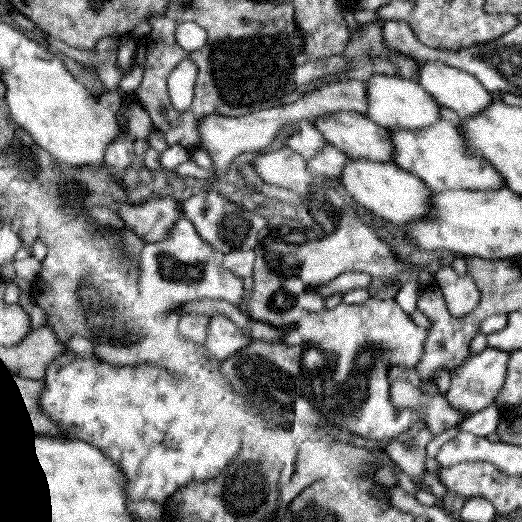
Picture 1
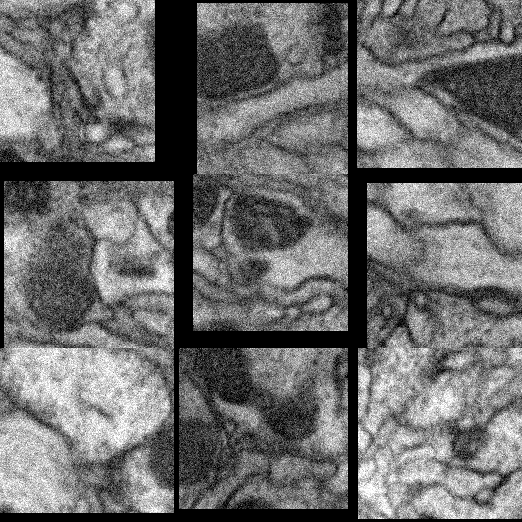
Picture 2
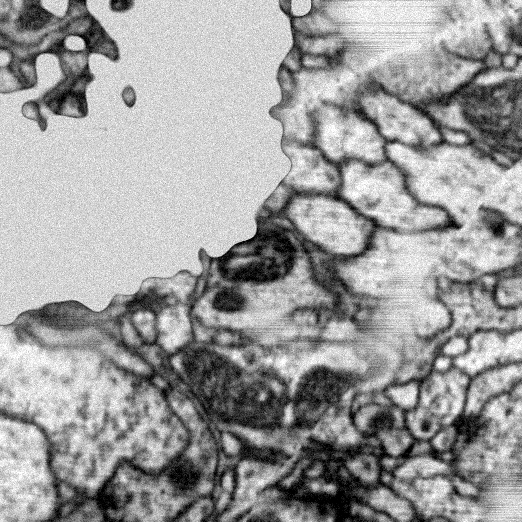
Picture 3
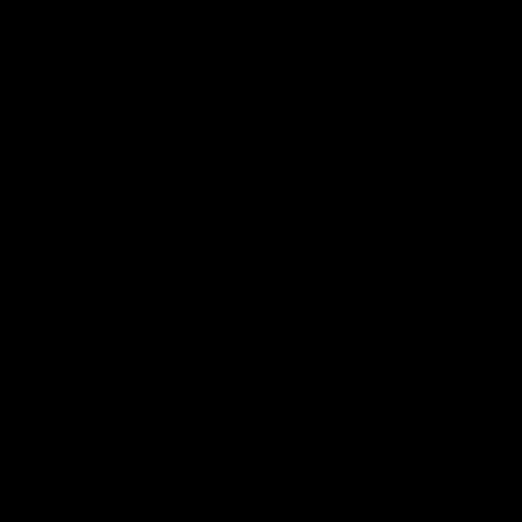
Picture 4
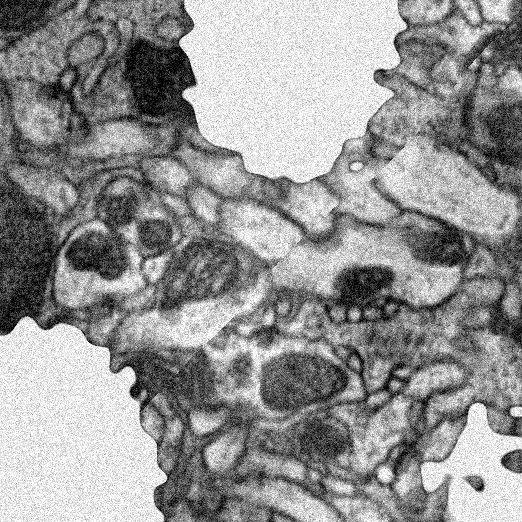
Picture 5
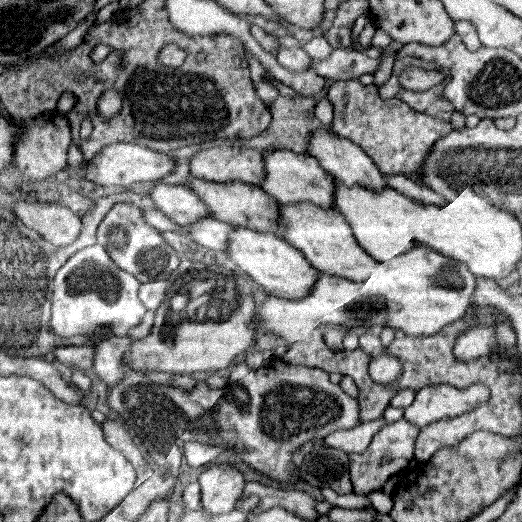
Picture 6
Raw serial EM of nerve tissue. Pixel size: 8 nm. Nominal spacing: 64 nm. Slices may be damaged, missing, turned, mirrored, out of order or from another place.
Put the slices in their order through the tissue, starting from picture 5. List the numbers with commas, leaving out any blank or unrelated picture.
5, 6, 3, 1, 2

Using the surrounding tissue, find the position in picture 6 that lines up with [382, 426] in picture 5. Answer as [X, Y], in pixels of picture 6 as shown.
[378, 454]

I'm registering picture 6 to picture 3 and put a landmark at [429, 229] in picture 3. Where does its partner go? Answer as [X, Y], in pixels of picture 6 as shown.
[406, 257]

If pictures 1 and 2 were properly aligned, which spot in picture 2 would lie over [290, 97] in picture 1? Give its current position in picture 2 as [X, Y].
[262, 88]

